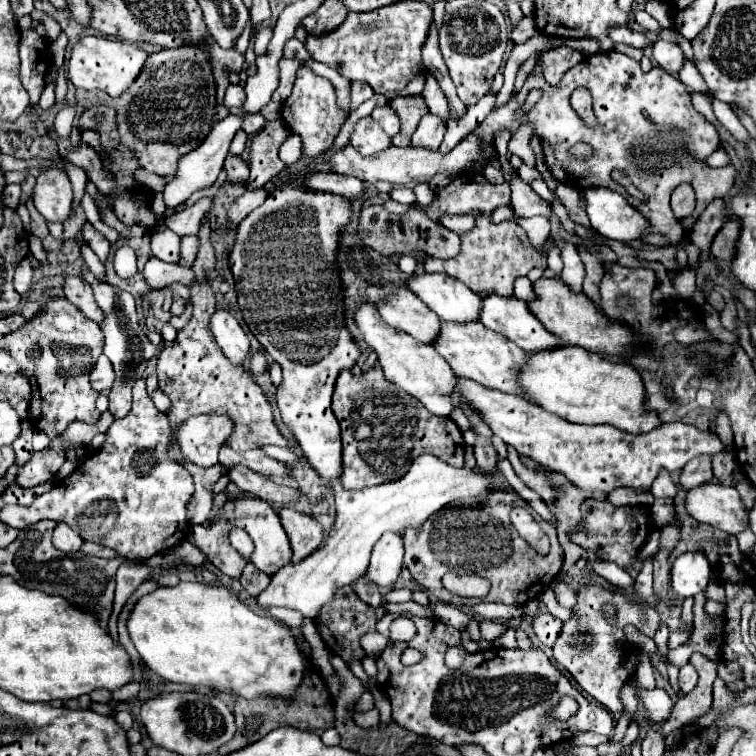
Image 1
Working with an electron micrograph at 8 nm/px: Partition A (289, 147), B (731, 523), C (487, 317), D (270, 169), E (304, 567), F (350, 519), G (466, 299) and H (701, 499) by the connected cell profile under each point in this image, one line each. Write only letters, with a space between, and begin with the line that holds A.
A
B H
C
D
E F
G

